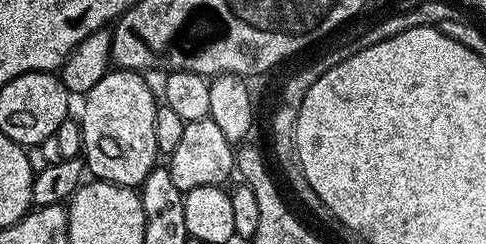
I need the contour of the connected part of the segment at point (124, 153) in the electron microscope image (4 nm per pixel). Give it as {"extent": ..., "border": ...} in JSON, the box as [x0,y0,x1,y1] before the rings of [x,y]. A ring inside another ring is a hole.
{"extent":[79,70,159,189],"border":[[[109,70],[106,75],[99,79],[99,82],[92,86],[91,90],[83,96],[85,105],[81,108],[81,116],[79,115],[79,123],[81,133],[83,134],[83,159],[90,177],[105,180],[109,184],[122,184],[125,188],[136,189],[147,178],[147,174],[151,174],[151,170],[158,163],[159,153],[155,146],[155,114],[159,107],[158,97],[151,94],[151,90],[147,90],[147,82],[144,75],[139,72],[130,72],[128,70]]]}

